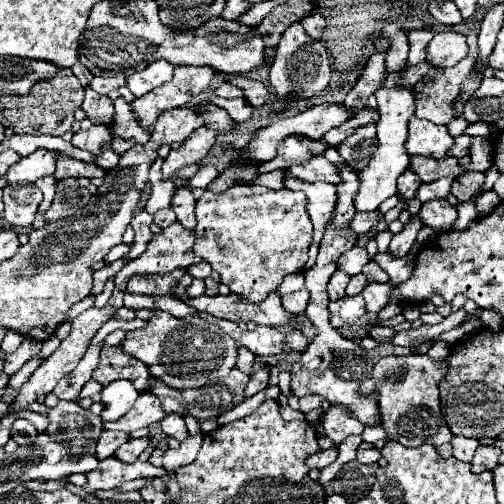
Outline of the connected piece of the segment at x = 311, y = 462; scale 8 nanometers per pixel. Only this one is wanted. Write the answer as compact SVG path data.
M336 447L326 449L326 451L318 451L318 453L314 453L314 455L310 455L306 459L306 467L310 467L310 469L324 469L326 465L334 463L336 457L338 457L338 449Z

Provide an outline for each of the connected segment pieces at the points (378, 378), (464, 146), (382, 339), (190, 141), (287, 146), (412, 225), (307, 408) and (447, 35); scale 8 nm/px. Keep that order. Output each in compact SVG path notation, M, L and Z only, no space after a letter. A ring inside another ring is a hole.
M428 355L380 357L380 361L374 365L372 377L364 381L360 391L362 393L378 391L378 405L384 429L394 441L402 443L404 447L420 447L424 443L440 445L452 439L452 433L444 423L440 411L440 391L438 391L438 383L440 379L444 379L446 371L448 371L446 361L434 361Z
M460 135L460 137L456 137L456 143L454 143L454 147L448 151L448 155L452 155L452 157L456 157L456 159L460 159L460 157L466 157L468 153L470 153L470 143L472 143L472 135Z
M376 325L370 329L370 335L378 341L378 343L388 343L392 337L394 337L394 329L392 327L382 327L382 325Z
M200 127L198 131L194 131L194 135L190 135L182 147L178 151L170 151L170 155L164 159L162 165L162 173L164 179L168 179L174 171L178 171L184 165L192 165L198 163L214 145L214 131L208 131L206 127Z
M290 135L280 141L278 155L268 163L264 163L264 167L260 165L260 173L268 173L278 167L292 167L296 163L306 163L316 155L324 155L326 149L330 149L330 145L324 143L322 139L316 141L316 139L304 139L304 135Z
M420 215L410 217L410 221L404 225L404 229L392 237L392 243L390 243L388 251L394 253L394 255L398 255L398 257L404 257L410 251L412 243L416 241L416 235L418 235L420 229L422 229Z
M308 395L308 397L300 399L300 411L302 413L310 413L312 409L318 409L320 405L322 405L322 399L316 395Z
M456 31L438 33L428 43L428 61L432 61L436 67L452 67L460 59L464 59L466 53L468 53L466 37Z

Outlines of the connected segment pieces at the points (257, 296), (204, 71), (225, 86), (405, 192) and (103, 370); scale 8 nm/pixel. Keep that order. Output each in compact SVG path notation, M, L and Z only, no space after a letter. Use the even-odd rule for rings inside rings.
M248 185L248 187L230 187L224 193L204 191L204 195L196 201L196 243L194 253L208 261L214 271L220 273L224 285L230 287L232 293L244 295L248 301L262 301L268 293L276 291L284 275L302 271L304 263L308 261L308 245L312 241L312 221L308 219L308 199L300 191L288 189L266 189L262 185Z
M176 67L170 83L152 89L148 95L132 101L132 111L144 131L152 133L152 127L162 111L182 107L200 95L214 79L210 67Z
M222 83L216 89L216 95L218 97L226 97L226 99L234 99L234 97L244 97L244 91L240 91L240 87L236 87L232 83Z
M404 171L404 175L400 175L400 179L398 179L398 193L402 195L402 197L406 197L406 199L412 199L414 195L416 195L416 191L418 191L418 187L420 187L420 177L414 173L414 171Z
M120 345L104 347L100 351L100 363L94 369L92 377L102 387L116 379L128 379L132 381L136 391L146 391L150 383L148 367L144 367L144 363L140 363L138 359L132 359L132 355L124 355L124 351L120 351Z

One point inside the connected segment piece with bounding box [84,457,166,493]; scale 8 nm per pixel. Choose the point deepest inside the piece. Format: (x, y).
(111, 473)

